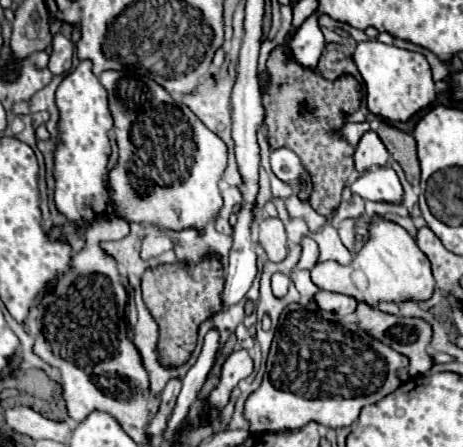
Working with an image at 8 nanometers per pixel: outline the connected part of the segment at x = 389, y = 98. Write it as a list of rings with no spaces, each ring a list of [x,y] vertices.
[[[377,40],[359,42],[353,52],[353,62],[365,82],[367,106],[373,114],[391,120],[407,122],[415,112],[435,102],[435,84],[431,80],[431,68],[425,56],[397,46],[387,46]]]

